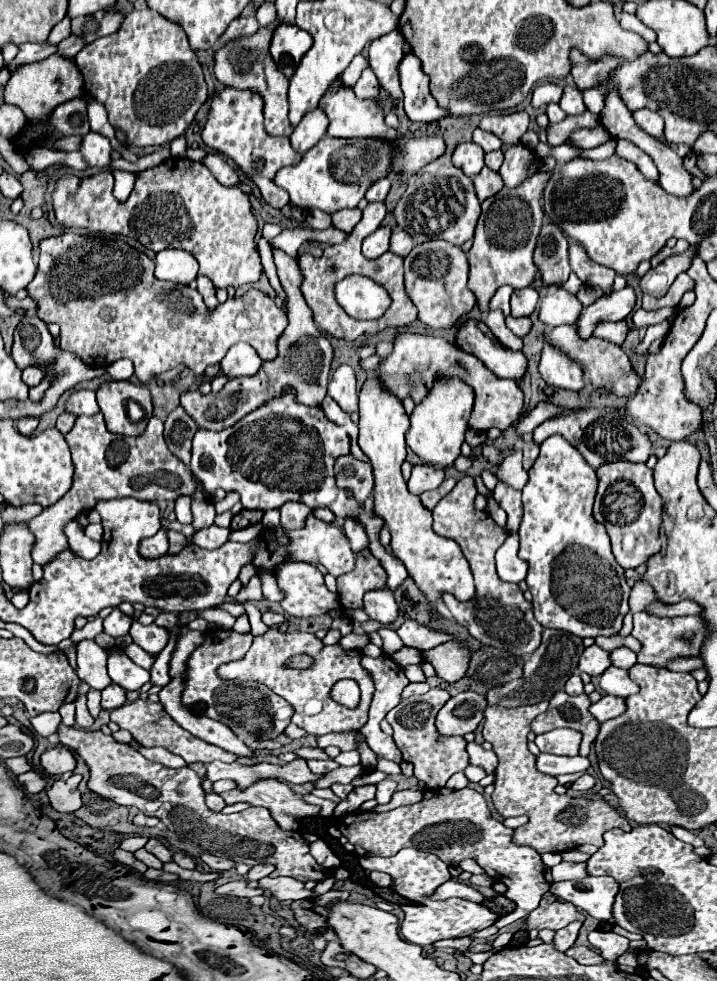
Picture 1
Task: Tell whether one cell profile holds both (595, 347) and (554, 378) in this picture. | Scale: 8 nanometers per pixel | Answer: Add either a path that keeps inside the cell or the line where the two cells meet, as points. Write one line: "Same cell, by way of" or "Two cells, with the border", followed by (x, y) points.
Two cells, with the border (545, 341), (551, 342), (556, 348), (563, 349), (564, 352), (568, 353), (568, 356), (576, 359), (576, 362), (581, 364), (583, 368), (586, 382)

